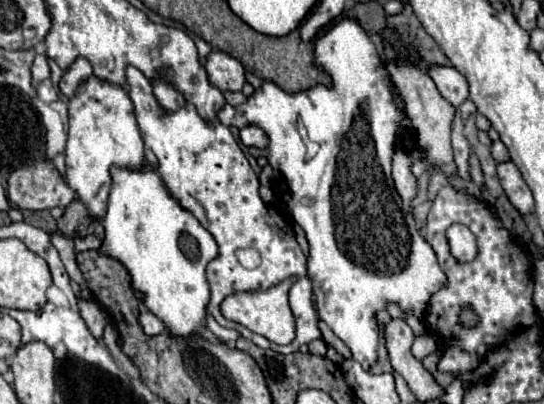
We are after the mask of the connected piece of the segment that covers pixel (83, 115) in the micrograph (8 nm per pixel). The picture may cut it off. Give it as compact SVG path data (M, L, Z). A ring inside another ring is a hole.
M90 75L84 79L76 95L68 101L68 141L66 141L66 179L68 185L78 193L90 215L102 217L106 209L106 199L108 199L108 189L110 189L110 165L120 165L120 167L130 167L136 169L146 161L144 155L144 141L140 135L140 129L136 125L134 117L134 107L128 97L128 91L124 87L118 87L106 79L100 79L96 75Z

